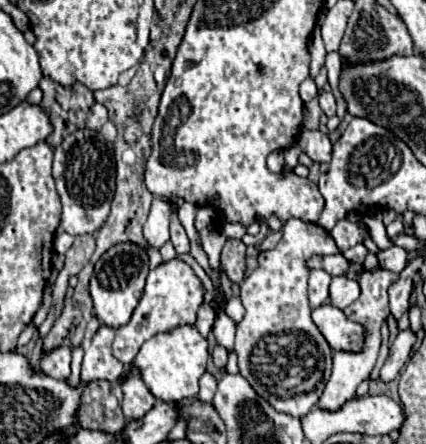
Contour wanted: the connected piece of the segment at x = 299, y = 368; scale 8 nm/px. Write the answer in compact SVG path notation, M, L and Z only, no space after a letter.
M300 219L286 221L282 229L280 243L266 253L258 255L258 269L254 269L240 287L240 299L246 307L244 319L238 323L236 343L234 349L238 353L238 369L248 379L248 383L264 397L276 411L288 413L292 417L304 417L320 399L332 369L332 349L310 319L310 303L306 295L308 287L308 269L306 259L312 255L330 255L338 253L336 243L332 241L330 233L320 229L316 223L306 223Z

